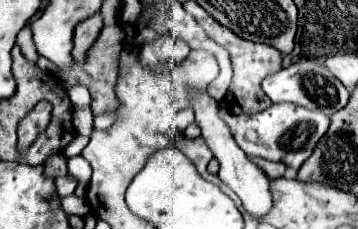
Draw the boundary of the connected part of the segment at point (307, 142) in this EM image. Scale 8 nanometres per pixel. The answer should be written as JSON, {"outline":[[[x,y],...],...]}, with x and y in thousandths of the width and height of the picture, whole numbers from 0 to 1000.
{"outline":[[[615,454],[615,515],[637,541],[659,629],[698,681],[726,681],[765,707],[793,707],[799,725],[838,734],[844,707],[872,672],[888,611],[916,576],[922,515],[899,489],[872,489],[821,454],[760,454],[749,480],[721,498],[642,498],[626,454]]]}

